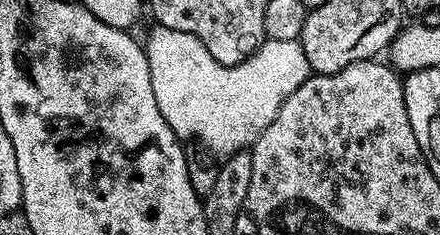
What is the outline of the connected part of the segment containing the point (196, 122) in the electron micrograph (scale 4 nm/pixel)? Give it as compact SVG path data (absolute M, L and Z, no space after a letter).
M154 25L145 42L148 68L151 70L152 91L168 126L178 139L197 138L204 149L219 158L237 154L252 147L278 114L282 102L291 94L289 90L289 46L297 41L271 41L266 39L247 60L237 65L220 64L204 47L203 42L191 33Z

